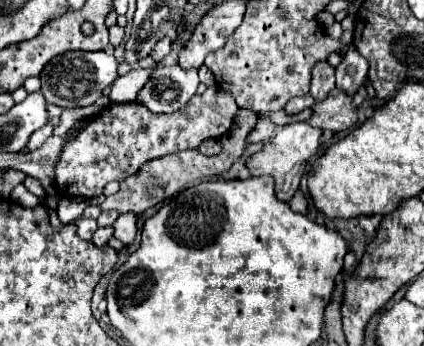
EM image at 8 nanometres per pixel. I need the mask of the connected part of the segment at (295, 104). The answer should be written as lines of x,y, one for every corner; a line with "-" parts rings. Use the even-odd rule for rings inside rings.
292,98
292,100
284,106
284,112
286,112
288,116
296,116
296,114
302,112
306,106
308,106
308,98

